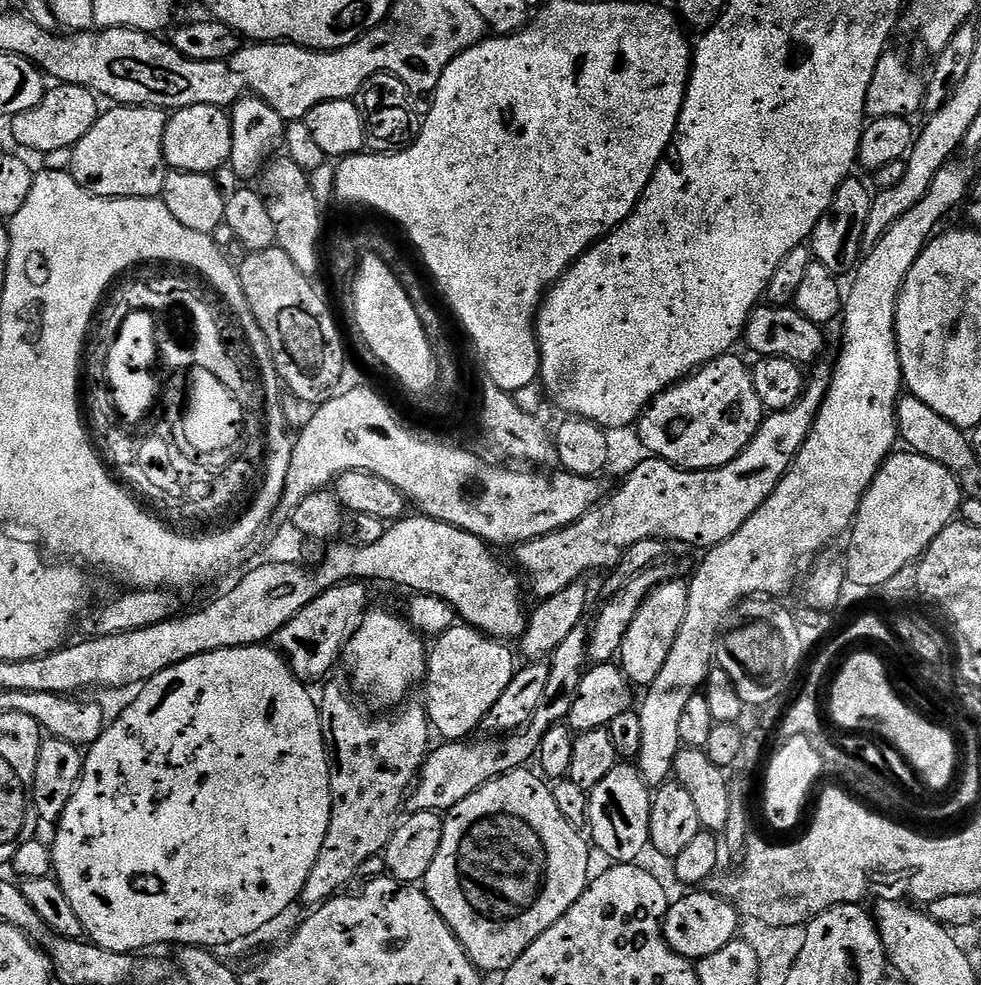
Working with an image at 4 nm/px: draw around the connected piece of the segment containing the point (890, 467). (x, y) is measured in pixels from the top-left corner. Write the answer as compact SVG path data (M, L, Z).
M903 451L885 460L860 500L844 557L845 579L849 585L882 588L903 566L915 563L959 513L964 500L959 477L924 455Z

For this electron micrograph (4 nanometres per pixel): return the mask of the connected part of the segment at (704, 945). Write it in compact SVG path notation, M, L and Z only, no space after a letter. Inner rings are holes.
M688 890L681 900L673 899L664 916L664 937L670 947L679 956L693 962L701 960L703 956L714 954L714 950L722 950L732 940L737 939L742 923L742 917L731 902L715 891Z

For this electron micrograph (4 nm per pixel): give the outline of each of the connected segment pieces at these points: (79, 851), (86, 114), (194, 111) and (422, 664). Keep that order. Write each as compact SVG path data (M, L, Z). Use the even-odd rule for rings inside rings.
M252 644L248 648L214 650L186 658L186 662L178 662L144 681L135 693L137 696L121 710L120 717L113 724L111 721L94 743L87 745L80 783L55 825L56 837L50 840L50 847L54 879L62 886L66 898L70 898L70 906L76 908L81 929L89 928L91 939L101 948L117 948L129 954L151 949L148 948L151 944L216 950L219 944L232 944L254 935L303 897L306 878L314 870L314 862L318 862L322 842L326 842L332 809L330 766L322 742L320 706L317 697L308 692L311 692L309 685L293 674L275 647Z
M62 83L52 87L45 91L42 102L38 102L34 110L26 110L26 114L18 114L10 120L13 138L32 152L67 153L78 141L86 138L86 134L90 134L90 126L94 126L102 111L101 101L91 88Z
M186 106L169 115L164 135L164 163L173 172L216 174L231 158L231 115L218 106Z
M369 611L360 623L346 649L352 680L372 700L384 706L396 706L416 683L423 681L428 667L425 637L417 632L403 615Z

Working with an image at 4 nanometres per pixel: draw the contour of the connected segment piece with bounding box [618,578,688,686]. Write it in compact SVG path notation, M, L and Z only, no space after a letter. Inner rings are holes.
M669 578L662 584L656 585L652 592L640 603L640 609L628 623L624 631L624 641L620 647L618 657L619 667L623 668L625 676L636 686L652 684L670 652L670 646L678 634L678 626L686 616L686 602L688 601L688 586L682 579Z

